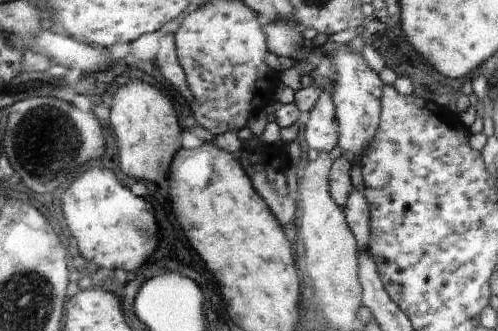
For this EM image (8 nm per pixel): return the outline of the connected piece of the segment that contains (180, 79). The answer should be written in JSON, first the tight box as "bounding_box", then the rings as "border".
{"bounding_box":[155,20,193,105],"border":[[[176,20],[164,28],[166,32],[159,39],[159,52],[155,62],[165,79],[191,105],[193,96],[191,96],[191,92],[187,88],[185,74],[183,73],[183,68],[179,65],[179,58],[177,58],[175,47],[175,31],[179,28],[179,25],[178,20]]]}

